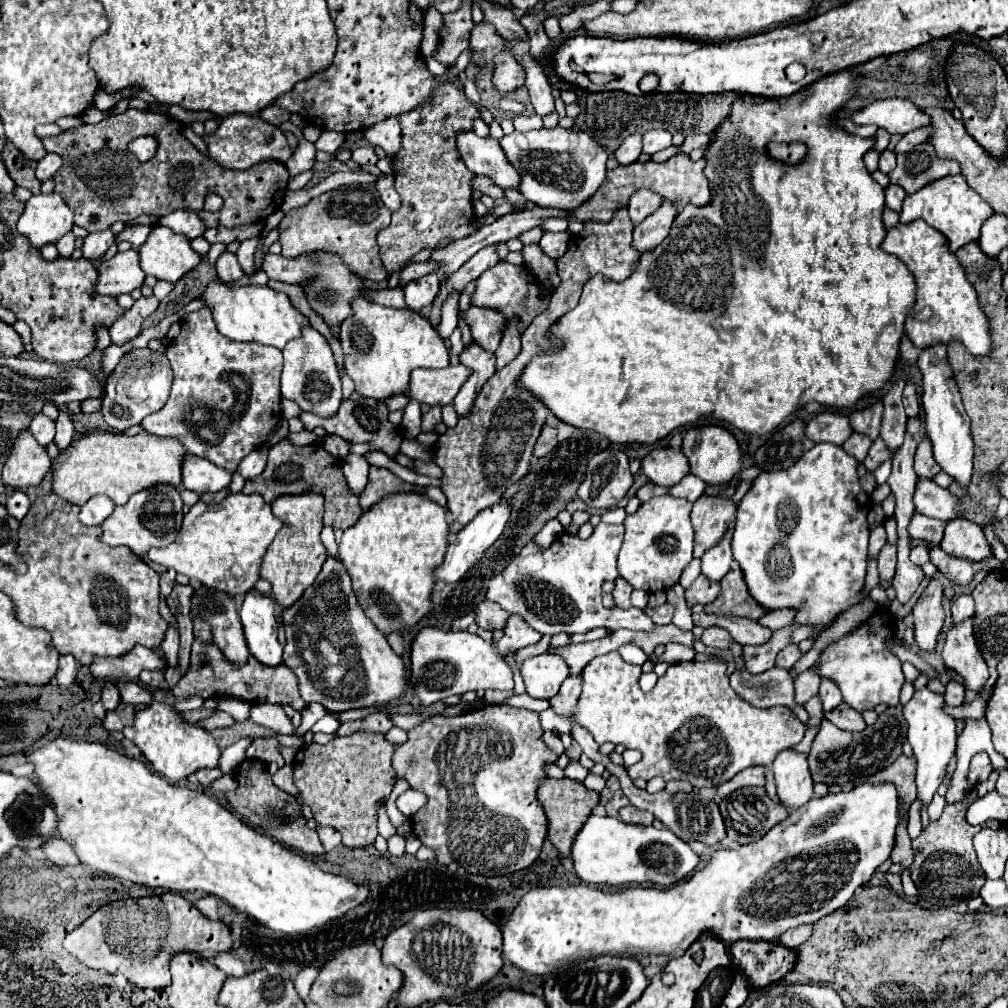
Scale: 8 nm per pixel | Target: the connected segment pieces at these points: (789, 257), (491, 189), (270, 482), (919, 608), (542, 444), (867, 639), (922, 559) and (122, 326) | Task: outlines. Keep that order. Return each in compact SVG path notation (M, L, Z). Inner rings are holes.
M845 69L815 81L809 87L809 93L807 89L801 89L787 99L761 99L753 95L735 97L729 119L725 119L725 123L721 123L721 127L713 131L713 137L707 143L705 151L705 177L709 179L709 189L713 191L713 203L707 203L707 207L685 207L675 217L665 243L659 243L659 247L655 247L653 251L645 251L645 255L641 255L637 271L625 281L615 283L611 279L605 279L603 275L595 275L593 279L589 279L583 287L577 307L565 313L563 319L557 319L557 323L553 323L553 327L549 329L549 345L553 345L551 351L555 351L559 343L563 347L557 349L557 353L535 355L525 365L525 371L521 371L517 387L529 391L533 397L545 403L545 407L559 421L579 429L597 431L613 443L653 443L667 437L673 429L695 423L701 417L721 419L741 431L763 435L773 431L787 415L795 413L807 401L851 407L863 395L881 389L895 369L905 315L915 301L915 283L907 267L895 255L889 255L881 249L881 243L887 235L881 219L885 209L883 187L871 179L863 163L863 155L873 147L873 137L863 139L851 135L843 127L839 127L833 117L835 111L855 95L855 89L857 73L853 69ZM771 141L801 141L807 145L807 155L799 165L783 165L781 161L769 157L767 145ZM689 267L693 269L697 283L689 283Z
M475 175L473 177L473 191L483 191L485 195L489 195L489 197L503 197L503 189L501 187L497 187L489 177L485 177L485 175Z
M289 439L279 441L277 445L273 445L269 449L269 459L267 459L265 471L255 479L245 481L245 487L243 487L243 493L261 493L267 503L271 503L277 495L307 493L307 491L315 491L325 497L323 525L329 525L333 529L351 527L359 519L359 515L363 513L359 507L357 495L351 493L351 489L345 481L345 475L341 471L341 459L331 457L331 453L327 453L319 445L317 447L315 445L297 447ZM291 475L293 475L293 479L291 479ZM291 483L293 483L293 489L291 489Z
M931 579L923 595L913 607L913 625L915 625L915 641L923 651L935 651L937 635L941 633L945 611L941 607L943 587L937 579Z
M545 425L543 431L541 431L541 435L539 435L539 439L537 439L537 443L535 443L533 455L535 455L535 457L543 457L543 455L547 455L555 445L557 445L557 429Z
M877 611L859 629L847 633L837 643L831 643L815 663L819 667L819 675L831 677L843 693L843 701L857 711L873 709L879 703L885 703L889 707L899 703L899 691L905 681L901 671L901 661L885 649L885 637L893 631L895 631L895 621L891 619L891 615L887 611L885 615Z
M917 545L911 549L911 561L915 565L925 565L929 561L929 549L925 545Z
M151 295L151 297L141 297L133 303L131 309L127 309L111 327L109 327L109 335L113 345L125 345L129 341L133 341L139 333L141 333L141 325L143 321L157 309L159 301Z

